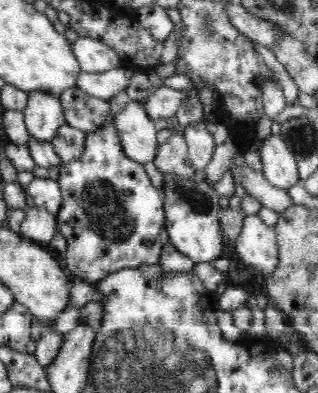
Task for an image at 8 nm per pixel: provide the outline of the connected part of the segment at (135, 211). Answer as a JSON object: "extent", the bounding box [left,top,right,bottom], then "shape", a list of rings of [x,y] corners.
{"extent":[56,121,169,284],"shape":[[[113,121],[96,131],[85,133],[84,153],[74,161],[59,166],[57,182],[63,203],[56,215],[57,231],[66,238],[66,267],[71,275],[81,281],[96,284],[116,271],[159,263],[160,253],[169,243],[164,198],[161,191],[150,182],[143,164],[133,162],[121,150]]]}

